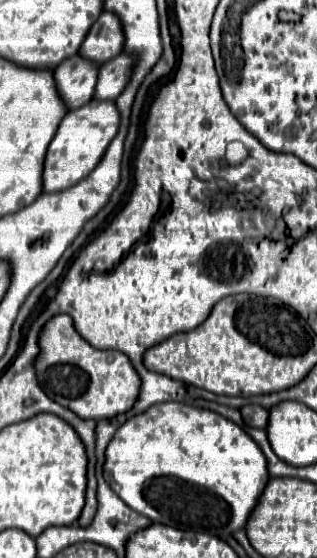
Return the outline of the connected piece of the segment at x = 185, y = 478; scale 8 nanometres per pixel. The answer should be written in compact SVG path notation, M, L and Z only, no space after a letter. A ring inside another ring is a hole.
M158 403L146 413L128 419L116 431L106 449L104 479L126 505L154 523L224 537L244 529L256 509L262 491L270 481L270 473L266 471L268 463L264 457L266 455L254 439L250 439L250 435L230 419L186 403Z

